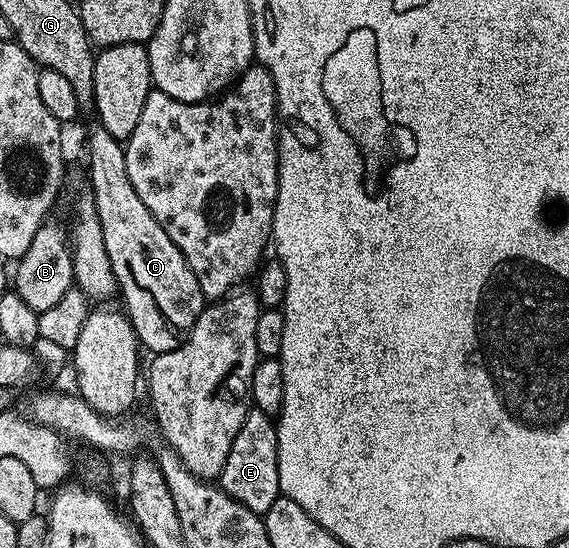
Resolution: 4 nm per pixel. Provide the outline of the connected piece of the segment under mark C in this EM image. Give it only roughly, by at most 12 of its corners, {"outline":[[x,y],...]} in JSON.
{"outline":[[89,129],[91,204],[123,309],[153,355],[207,299],[131,187],[124,144]]}

